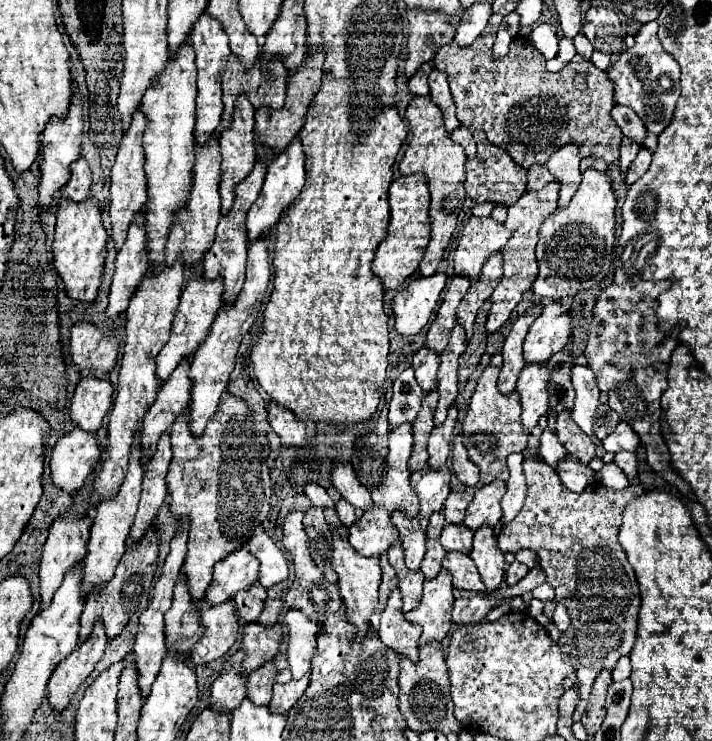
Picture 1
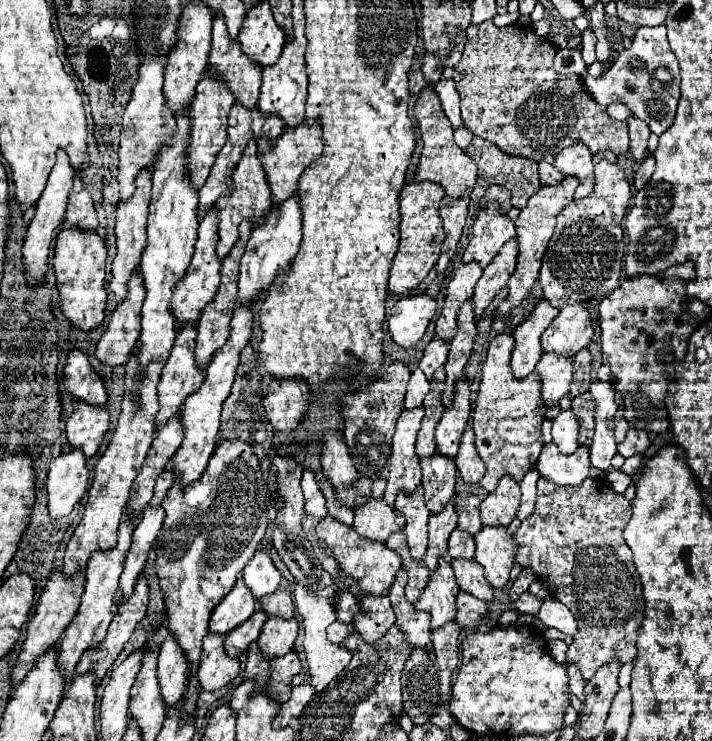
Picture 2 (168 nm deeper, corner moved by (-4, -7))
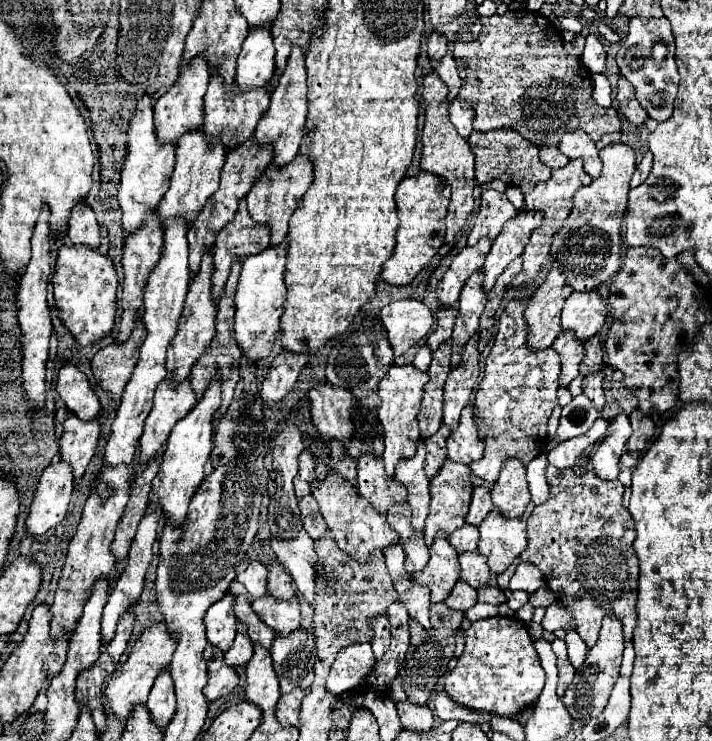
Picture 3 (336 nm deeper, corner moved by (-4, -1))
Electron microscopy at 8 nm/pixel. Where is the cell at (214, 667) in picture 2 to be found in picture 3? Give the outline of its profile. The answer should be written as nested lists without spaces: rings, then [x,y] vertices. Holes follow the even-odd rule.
[[[211,644],[205,648],[203,658],[207,660],[207,672],[209,672],[209,682],[205,686],[207,700],[217,700],[221,696],[227,696],[239,684],[235,668],[227,666],[223,662],[223,652]]]

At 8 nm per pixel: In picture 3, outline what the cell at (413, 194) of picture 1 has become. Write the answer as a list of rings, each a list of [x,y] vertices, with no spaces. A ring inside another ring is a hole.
[[[421,170],[419,174],[401,180],[395,192],[397,214],[399,214],[397,244],[393,256],[383,264],[381,280],[395,286],[411,284],[413,278],[425,268],[425,264],[437,254],[445,238],[445,212],[447,212],[449,196],[451,196],[449,182],[431,172]]]

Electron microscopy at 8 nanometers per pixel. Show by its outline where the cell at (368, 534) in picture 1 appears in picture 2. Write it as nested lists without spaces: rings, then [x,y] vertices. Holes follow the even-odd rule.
[[[369,498],[363,506],[355,508],[355,532],[371,540],[385,542],[389,534],[403,530],[403,516],[395,512],[385,500]]]

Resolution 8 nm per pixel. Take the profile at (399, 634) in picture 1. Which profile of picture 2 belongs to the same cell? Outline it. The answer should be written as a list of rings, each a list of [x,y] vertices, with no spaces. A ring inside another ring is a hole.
[[[399,570],[395,576],[391,588],[389,588],[389,598],[393,604],[393,610],[397,614],[397,624],[405,632],[407,640],[413,646],[423,646],[427,650],[433,648],[431,644],[431,628],[429,628],[429,618],[427,612],[415,610],[415,606],[405,598],[405,584],[407,584],[407,574]]]

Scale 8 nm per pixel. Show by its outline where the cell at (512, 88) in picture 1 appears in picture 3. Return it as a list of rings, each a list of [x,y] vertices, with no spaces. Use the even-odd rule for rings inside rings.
[[[519,8],[507,10],[503,16],[499,14],[489,18],[485,16],[481,18],[481,24],[483,24],[481,34],[469,44],[457,44],[453,52],[455,60],[467,72],[459,90],[459,100],[467,102],[475,112],[473,116],[475,130],[487,132],[511,128],[537,146],[557,146],[567,130],[577,128],[585,130],[593,142],[597,142],[605,134],[621,130],[619,126],[621,122],[615,108],[603,108],[593,100],[591,72],[585,66],[581,66],[579,56],[565,52],[561,32],[557,30],[555,34],[553,24],[545,16],[541,16],[539,12],[531,12],[527,8]]]

